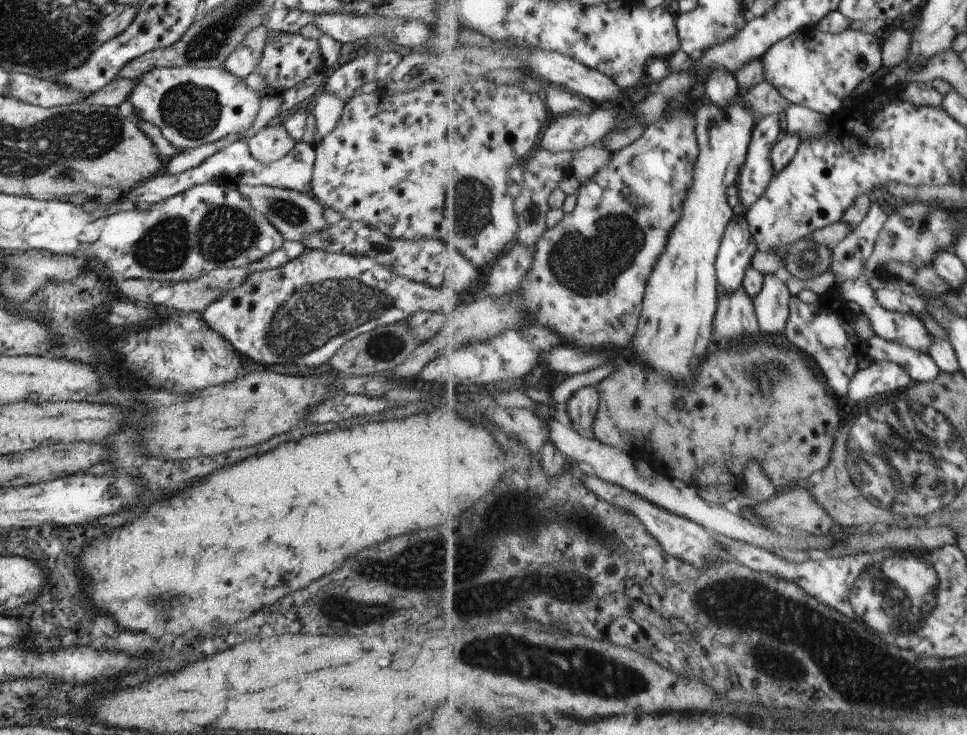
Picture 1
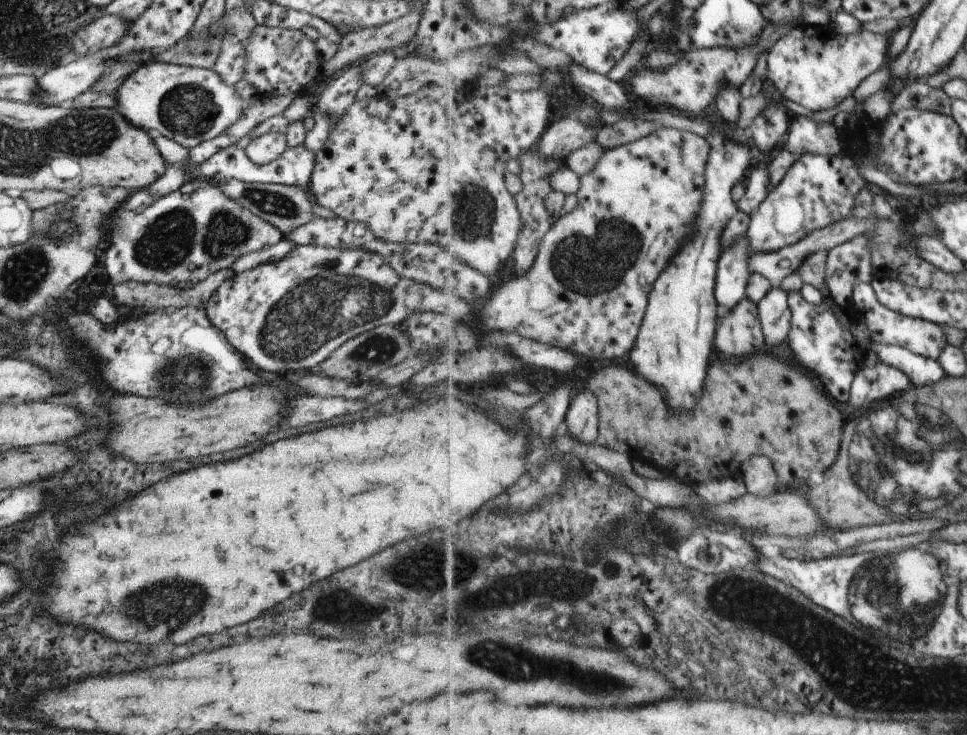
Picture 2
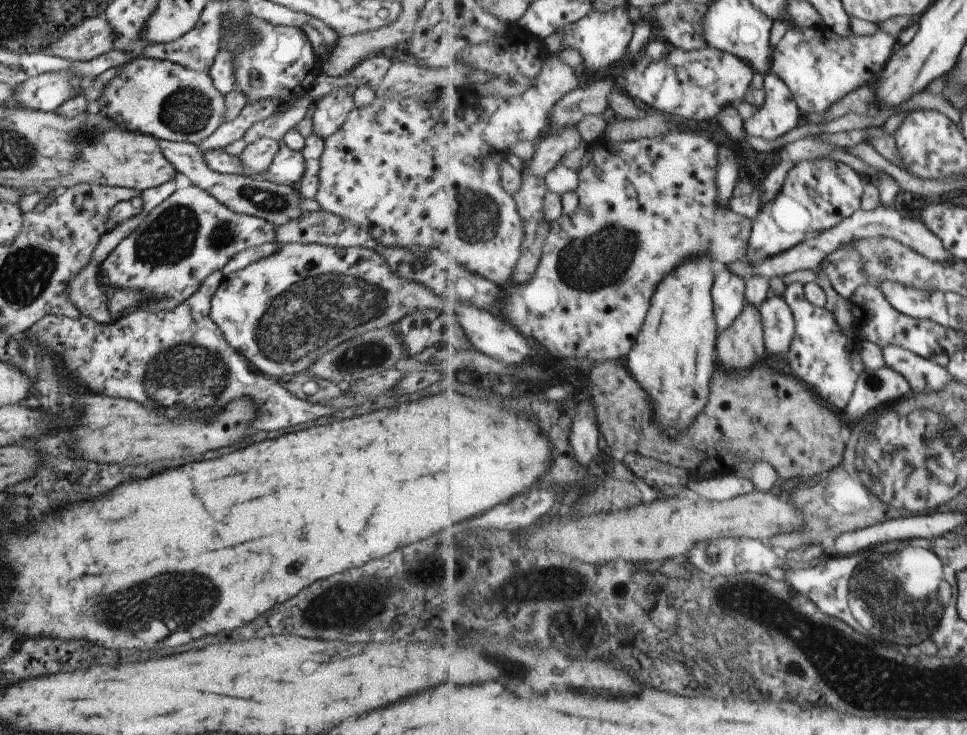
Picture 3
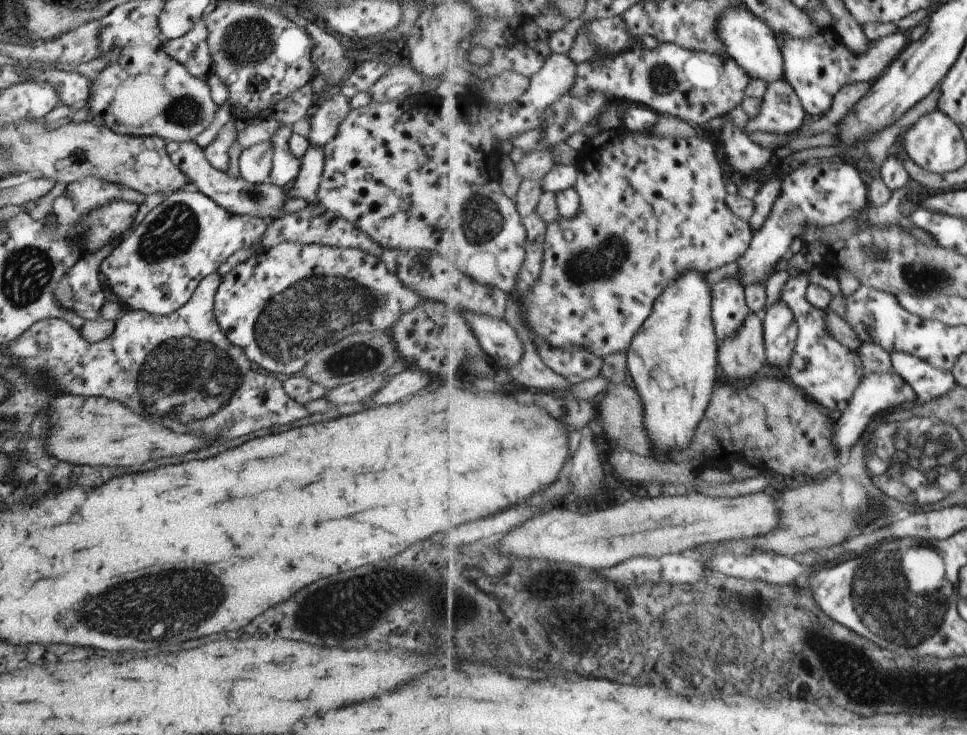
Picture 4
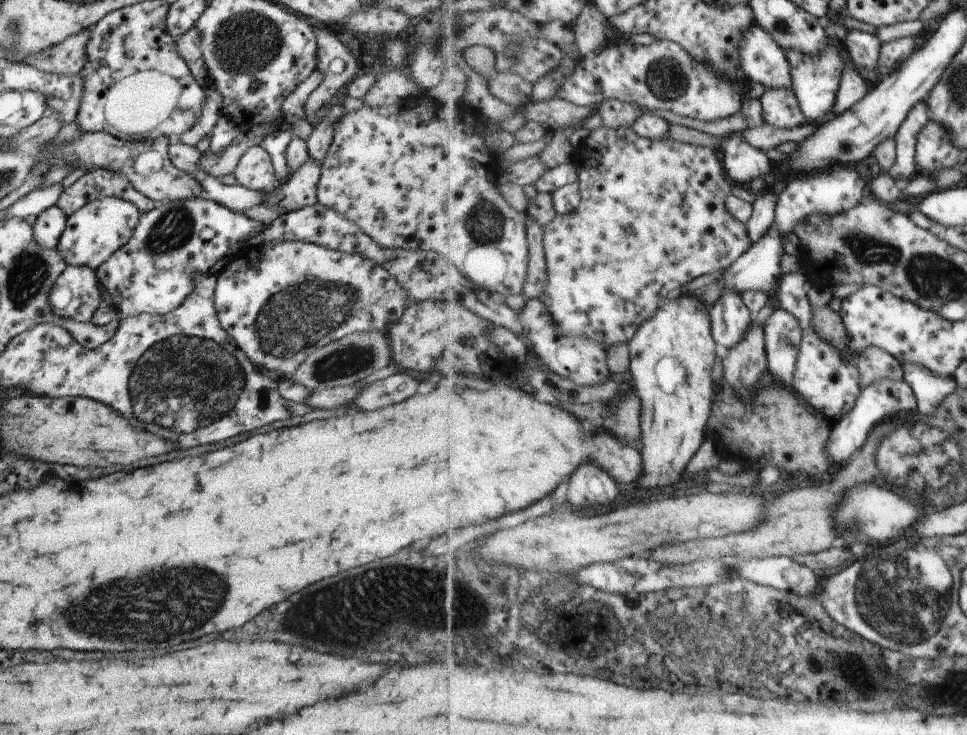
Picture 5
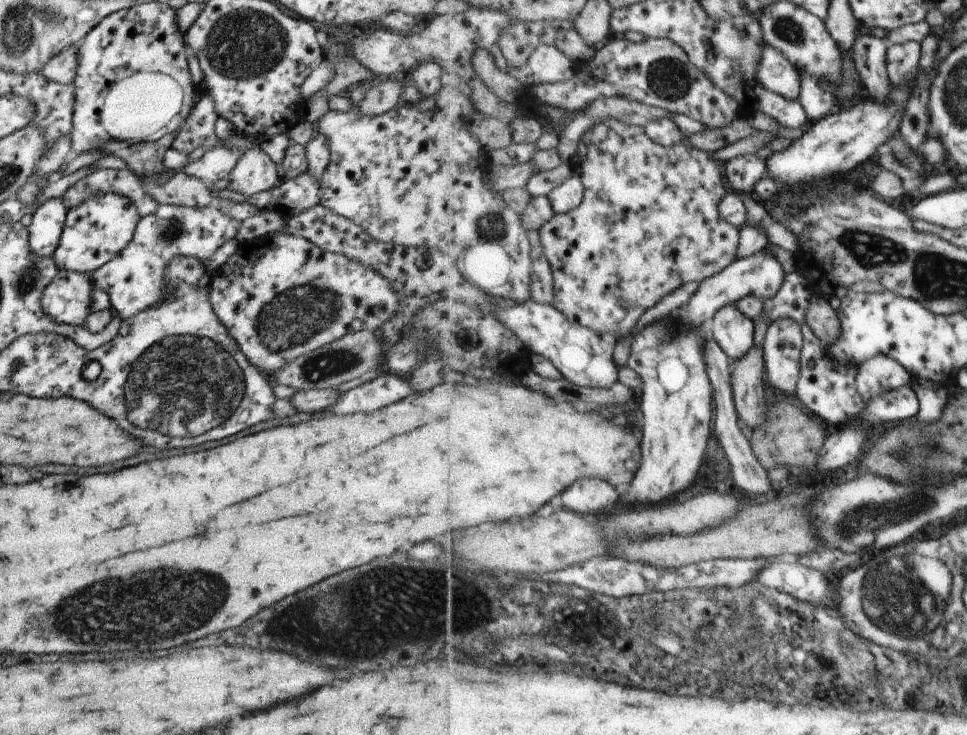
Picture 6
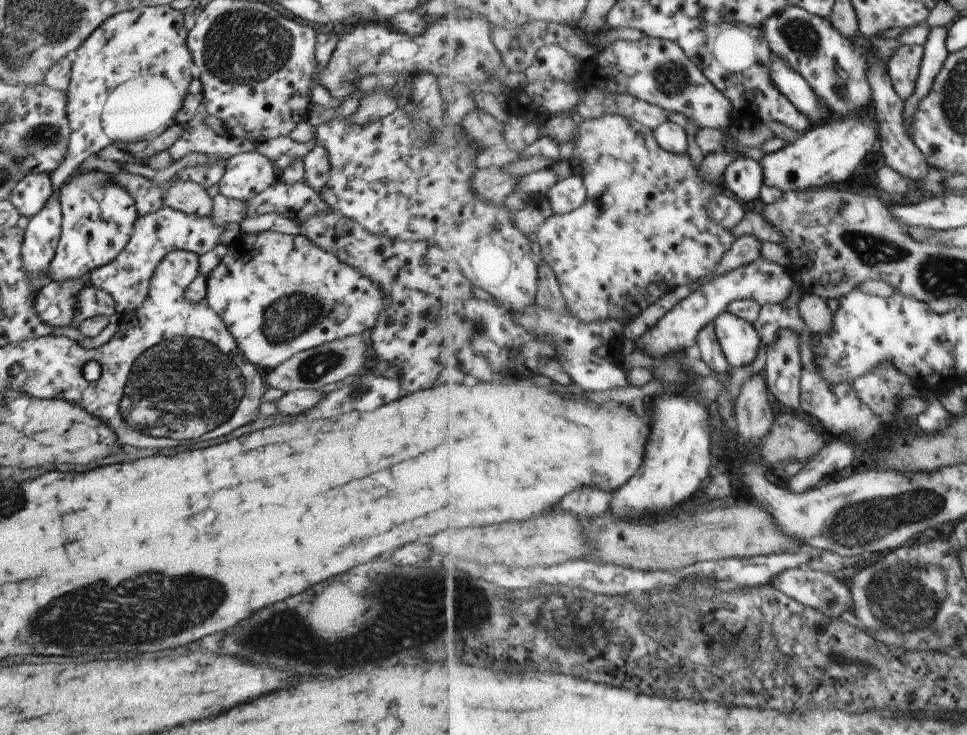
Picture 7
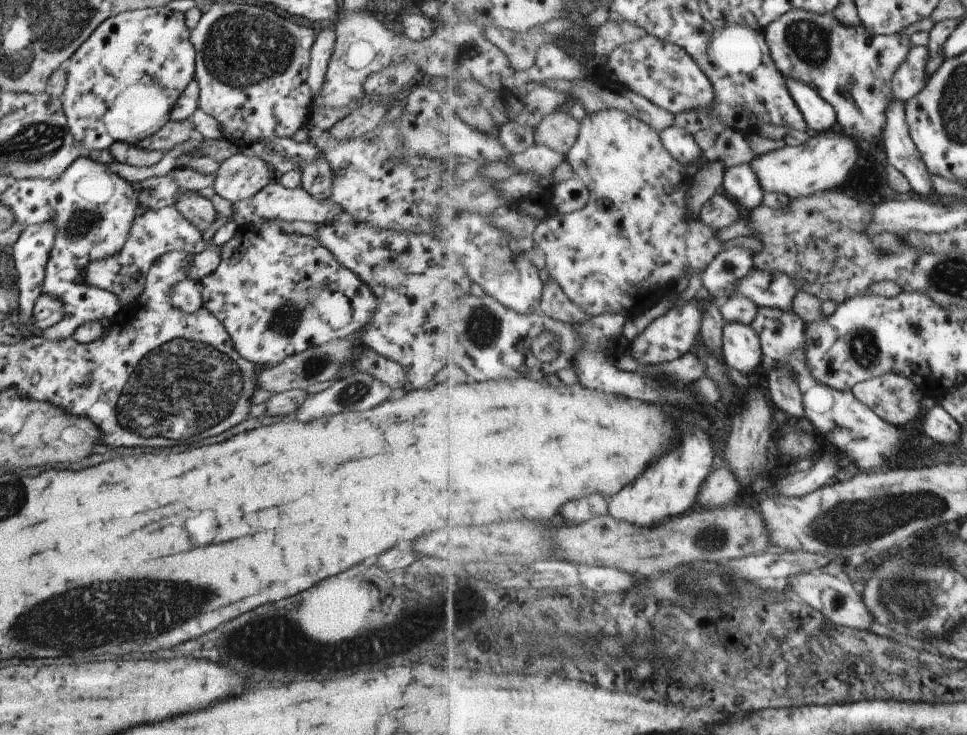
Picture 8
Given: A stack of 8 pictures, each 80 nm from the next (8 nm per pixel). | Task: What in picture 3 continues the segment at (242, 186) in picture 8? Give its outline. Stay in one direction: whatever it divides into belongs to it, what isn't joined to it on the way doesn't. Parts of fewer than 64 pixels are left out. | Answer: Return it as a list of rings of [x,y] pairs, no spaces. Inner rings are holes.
[[[261,137],[255,142],[248,142],[238,156],[244,174],[255,178],[263,172],[273,160],[278,149],[278,141]]]

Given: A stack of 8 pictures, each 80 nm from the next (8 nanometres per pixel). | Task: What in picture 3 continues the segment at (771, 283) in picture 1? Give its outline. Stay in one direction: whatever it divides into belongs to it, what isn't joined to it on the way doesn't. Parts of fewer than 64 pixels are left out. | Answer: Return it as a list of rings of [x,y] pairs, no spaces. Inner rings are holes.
[[[771,297],[761,306],[764,341],[769,354],[788,354],[796,335],[796,320],[789,303],[781,297]]]

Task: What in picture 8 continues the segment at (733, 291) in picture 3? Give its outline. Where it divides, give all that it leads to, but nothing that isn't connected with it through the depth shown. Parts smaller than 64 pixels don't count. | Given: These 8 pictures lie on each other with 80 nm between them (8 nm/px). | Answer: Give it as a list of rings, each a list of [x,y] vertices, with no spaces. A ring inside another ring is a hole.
[[[727,322],[723,328],[723,355],[728,366],[755,378],[762,367],[763,350],[752,325]]]

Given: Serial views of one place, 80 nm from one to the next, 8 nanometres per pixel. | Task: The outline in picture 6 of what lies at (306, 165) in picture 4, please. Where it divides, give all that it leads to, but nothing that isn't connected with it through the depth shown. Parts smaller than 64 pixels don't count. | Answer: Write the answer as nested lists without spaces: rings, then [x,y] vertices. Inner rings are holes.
[[[306,170],[296,178],[281,179],[270,190],[253,194],[246,202],[258,211],[274,211],[283,220],[302,214],[319,203],[319,186]]]

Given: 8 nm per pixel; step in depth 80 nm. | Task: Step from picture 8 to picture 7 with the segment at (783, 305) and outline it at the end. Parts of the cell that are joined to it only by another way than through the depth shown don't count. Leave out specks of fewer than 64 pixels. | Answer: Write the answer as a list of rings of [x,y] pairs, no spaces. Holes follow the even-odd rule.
[[[759,258],[713,280],[706,279],[687,298],[678,302],[671,311],[659,319],[656,325],[647,329],[638,345],[644,347],[645,352],[649,352],[655,358],[667,358],[677,352],[683,352],[695,344],[698,345],[701,330],[724,314],[729,304],[733,304],[735,300],[757,300],[761,307],[767,304],[785,304],[785,300],[793,294],[796,284],[791,277],[786,267]]]

